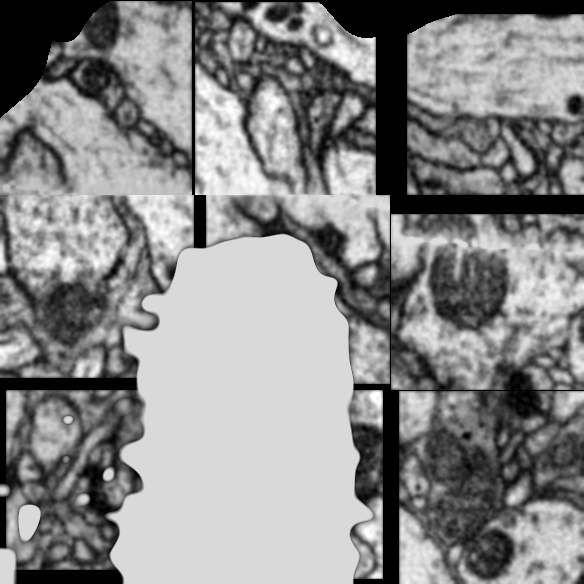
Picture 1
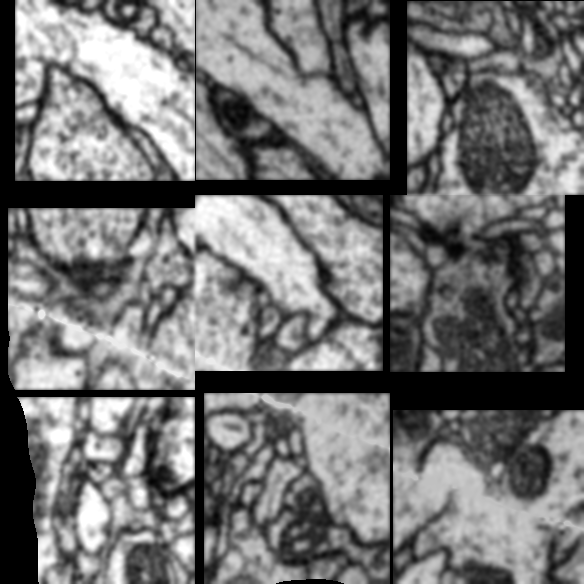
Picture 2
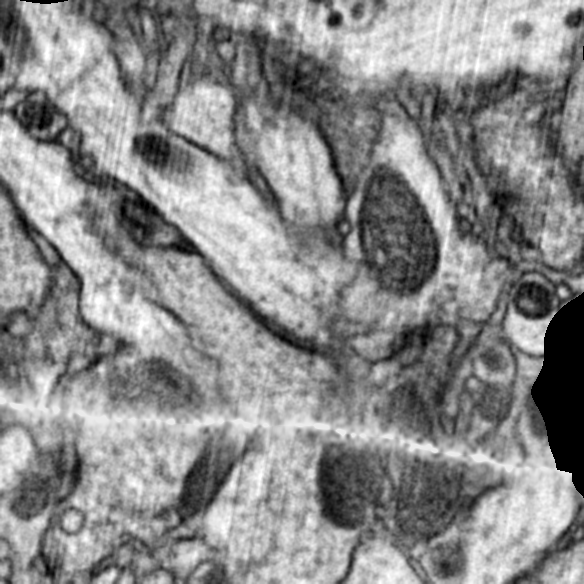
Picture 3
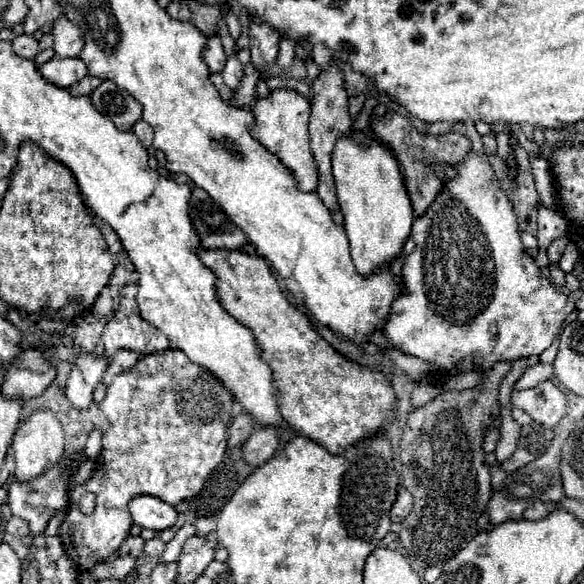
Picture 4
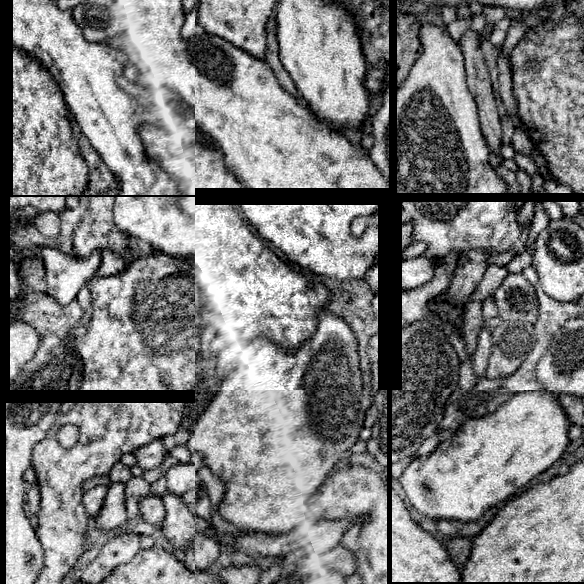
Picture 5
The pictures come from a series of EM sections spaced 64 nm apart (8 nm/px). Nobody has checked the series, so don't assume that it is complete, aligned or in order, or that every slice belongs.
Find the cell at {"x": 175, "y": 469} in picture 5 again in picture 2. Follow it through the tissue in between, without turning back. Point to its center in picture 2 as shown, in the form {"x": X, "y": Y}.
{"x": 282, "y": 472}

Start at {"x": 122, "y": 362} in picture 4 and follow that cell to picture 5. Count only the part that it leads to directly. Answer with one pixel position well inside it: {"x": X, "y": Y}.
{"x": 112, "y": 265}

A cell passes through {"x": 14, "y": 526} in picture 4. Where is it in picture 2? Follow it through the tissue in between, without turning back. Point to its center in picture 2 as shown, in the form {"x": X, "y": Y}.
{"x": 98, "y": 471}

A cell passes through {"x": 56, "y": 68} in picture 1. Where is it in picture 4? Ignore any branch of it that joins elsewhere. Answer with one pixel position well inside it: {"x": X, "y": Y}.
{"x": 86, "y": 86}

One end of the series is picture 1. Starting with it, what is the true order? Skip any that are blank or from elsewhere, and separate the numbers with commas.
1, 2, 4, 3, 5

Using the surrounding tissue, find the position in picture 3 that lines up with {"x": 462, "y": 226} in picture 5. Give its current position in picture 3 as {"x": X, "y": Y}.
{"x": 430, "y": 291}

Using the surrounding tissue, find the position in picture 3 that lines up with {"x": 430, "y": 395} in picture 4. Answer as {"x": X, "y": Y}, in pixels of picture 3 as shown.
{"x": 383, "y": 373}

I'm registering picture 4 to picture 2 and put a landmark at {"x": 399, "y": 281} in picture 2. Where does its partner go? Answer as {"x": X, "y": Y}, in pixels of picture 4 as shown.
{"x": 377, "y": 418}

